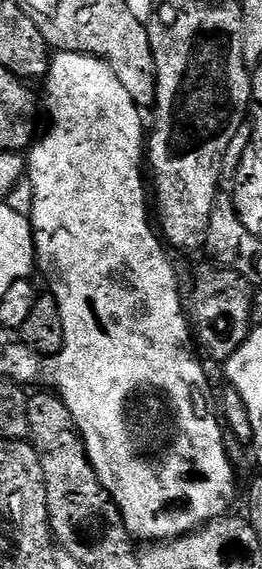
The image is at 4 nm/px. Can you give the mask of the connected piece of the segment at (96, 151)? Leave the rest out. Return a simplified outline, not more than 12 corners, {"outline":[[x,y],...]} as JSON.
{"outline":[[58,52],[27,153],[41,377],[141,543],[237,501],[142,110]]}

